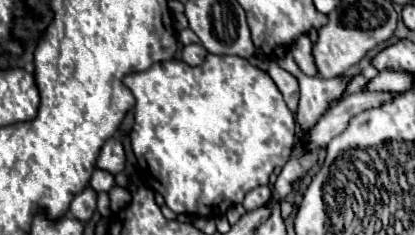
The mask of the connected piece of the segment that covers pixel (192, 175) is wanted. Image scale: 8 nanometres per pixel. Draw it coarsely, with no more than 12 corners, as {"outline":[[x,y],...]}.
{"outline":[[236,55],[130,73],[140,179],[220,217],[268,185],[294,113]]}

